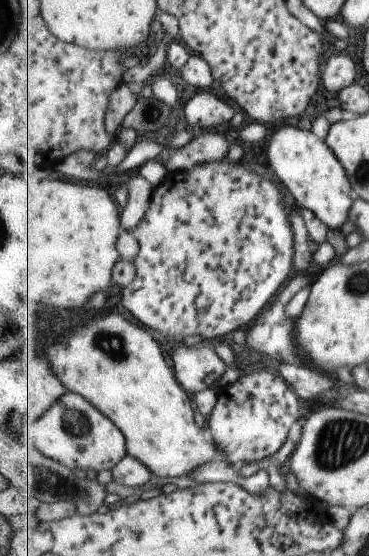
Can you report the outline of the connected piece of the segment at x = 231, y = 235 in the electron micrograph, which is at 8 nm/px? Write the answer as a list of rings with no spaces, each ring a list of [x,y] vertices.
[[[241,158],[237,162],[229,162],[225,159],[221,163],[214,162],[189,172],[181,171],[176,173],[168,172],[164,180],[155,188],[149,210],[141,224],[134,230],[133,234],[138,241],[139,250],[133,258],[136,268],[135,278],[126,286],[122,292],[123,304],[129,308],[135,320],[145,326],[149,326],[157,332],[163,332],[165,336],[193,336],[198,334],[203,339],[207,338],[216,341],[219,336],[233,333],[237,328],[249,326],[253,320],[263,313],[268,304],[278,296],[278,293],[289,281],[292,280],[291,274],[295,270],[296,236],[291,224],[291,208],[296,207],[291,196],[281,184],[277,177],[266,179],[261,175],[256,167],[246,167]]]

